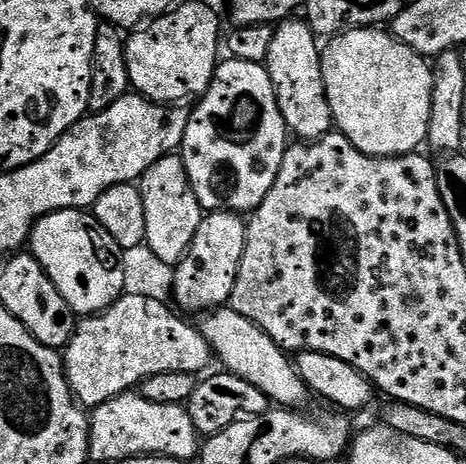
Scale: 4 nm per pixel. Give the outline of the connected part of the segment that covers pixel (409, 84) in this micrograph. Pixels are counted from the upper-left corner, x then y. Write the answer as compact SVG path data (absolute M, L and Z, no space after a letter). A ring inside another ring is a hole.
M381 28L347 30L324 43L321 71L336 129L365 154L395 158L426 145L431 120L430 63Z

